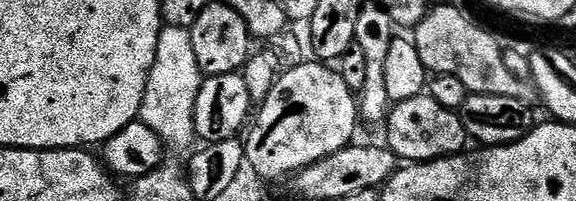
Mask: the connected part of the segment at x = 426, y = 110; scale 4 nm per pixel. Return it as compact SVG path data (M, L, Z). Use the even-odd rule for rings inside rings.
M426 93L394 103L387 116L386 130L385 142L388 149L393 151L396 159L411 164L462 153L466 149L466 142L469 142L467 129L459 114L451 109L445 109Z

